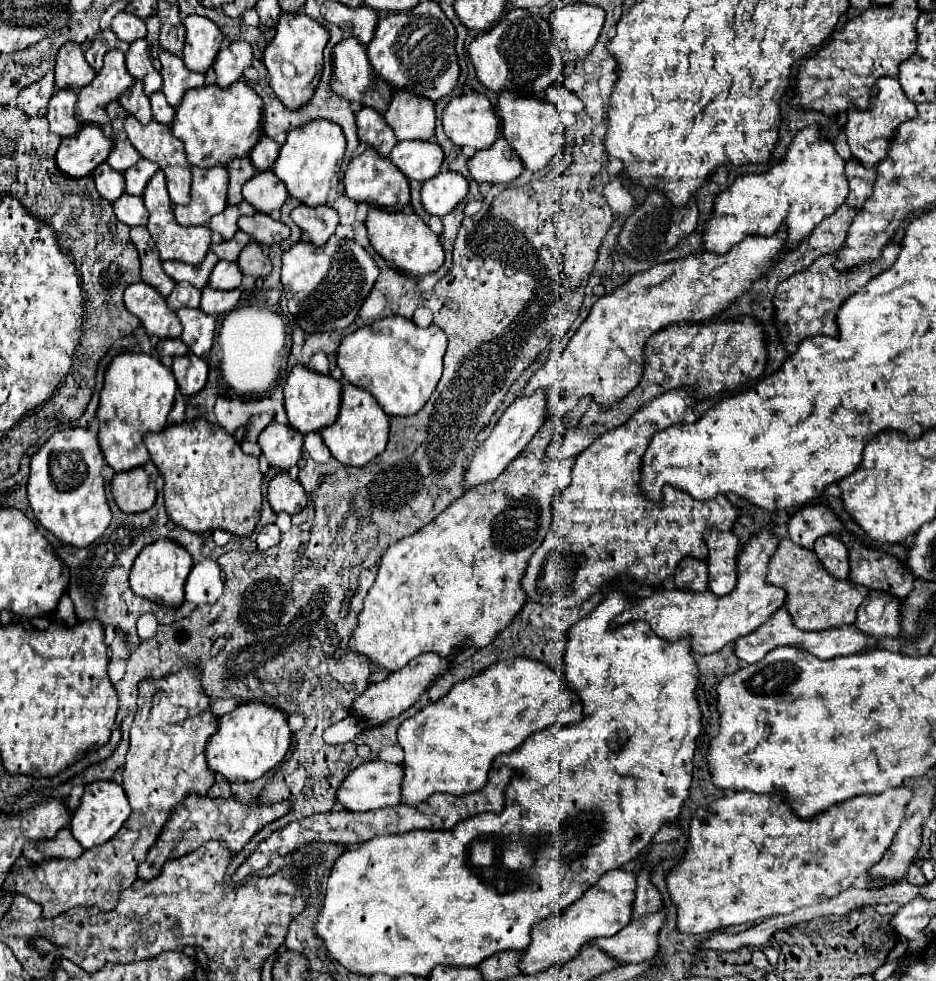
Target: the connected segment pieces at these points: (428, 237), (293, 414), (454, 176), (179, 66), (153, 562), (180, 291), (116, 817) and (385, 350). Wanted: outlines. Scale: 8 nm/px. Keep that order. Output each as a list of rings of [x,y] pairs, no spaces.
[[[371,206],[365,224],[367,224],[367,234],[371,240],[371,246],[395,270],[399,270],[403,274],[411,274],[411,276],[423,276],[423,274],[431,274],[443,266],[445,252],[439,244],[439,238],[437,238],[437,234],[433,234],[429,230],[429,226],[417,214],[387,212],[387,210]]]
[[[295,366],[283,386],[285,390],[285,412],[289,418],[289,426],[301,434],[319,432],[325,426],[331,426],[339,414],[341,402],[341,382],[333,380],[331,376],[323,376],[311,372],[305,366]]]
[[[439,172],[435,178],[423,182],[421,202],[431,216],[449,214],[465,196],[469,184],[457,172]]]
[[[161,52],[159,60],[163,64],[163,68],[161,68],[163,88],[161,88],[161,92],[165,94],[165,98],[171,106],[179,106],[179,102],[187,90],[201,88],[205,84],[205,74],[187,70],[179,56],[169,54],[169,52]]]
[[[157,540],[155,544],[145,546],[141,554],[137,556],[133,568],[131,568],[131,590],[137,596],[143,596],[155,604],[167,606],[167,608],[179,608],[185,600],[185,580],[193,568],[193,560],[189,558],[189,552],[175,542],[169,540]]]
[[[187,282],[175,284],[173,292],[167,296],[167,306],[171,310],[179,308],[199,308],[201,302],[201,290],[195,286],[189,286]]]
[[[91,782],[85,786],[81,804],[71,816],[71,832],[73,832],[75,840],[87,850],[87,848],[93,848],[93,846],[99,846],[99,844],[105,844],[107,840],[111,840],[119,832],[119,828],[123,826],[123,822],[127,820],[129,814],[131,814],[129,802],[127,802],[127,796],[119,784]]]
[[[389,316],[389,318],[377,320],[369,326],[359,328],[357,332],[345,336],[339,350],[337,350],[337,366],[343,370],[343,378],[349,384],[371,392],[375,396],[375,400],[381,404],[381,408],[385,410],[385,414],[389,414],[389,416],[413,416],[431,398],[431,394],[441,378],[445,348],[447,348],[447,336],[437,326],[421,328],[409,318]]]

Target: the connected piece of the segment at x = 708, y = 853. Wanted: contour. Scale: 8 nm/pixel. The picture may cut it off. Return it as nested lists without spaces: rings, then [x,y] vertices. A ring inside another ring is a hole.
[[[907,786],[889,788],[881,794],[849,798],[811,820],[795,818],[781,798],[753,792],[735,792],[699,808],[689,824],[687,852],[665,878],[671,902],[677,908],[677,930],[683,934],[713,932],[717,928],[791,914],[797,908],[837,896],[883,858],[901,826],[911,796],[913,790]]]

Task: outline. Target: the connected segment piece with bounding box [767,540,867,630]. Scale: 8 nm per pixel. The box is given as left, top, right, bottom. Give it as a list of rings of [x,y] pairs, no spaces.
[[[783,540],[777,546],[767,570],[767,582],[781,586],[787,592],[785,608],[801,630],[827,630],[853,624],[859,604],[867,598],[867,590],[849,584],[847,580],[835,580],[825,572],[813,550],[801,548],[791,540]]]

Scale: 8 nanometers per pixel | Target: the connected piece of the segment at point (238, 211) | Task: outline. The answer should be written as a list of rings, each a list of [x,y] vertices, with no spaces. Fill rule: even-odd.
[[[243,200],[241,204],[227,206],[221,214],[213,216],[209,220],[209,228],[213,232],[219,232],[223,236],[223,240],[229,240],[237,232],[237,220],[239,220],[239,216],[253,216],[253,214],[255,214],[255,208],[249,202]]]

